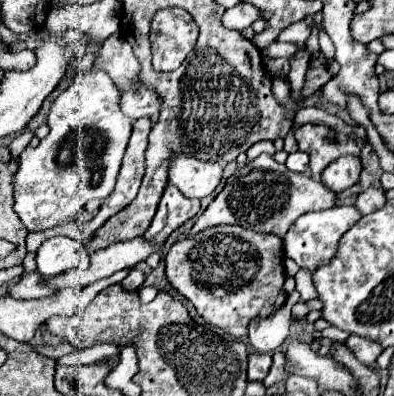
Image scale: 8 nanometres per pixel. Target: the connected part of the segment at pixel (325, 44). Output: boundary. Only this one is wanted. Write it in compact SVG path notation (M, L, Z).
M322 23L316 24L319 30L319 45L321 53L326 57L328 63L335 61L335 47L330 37L326 33Z

